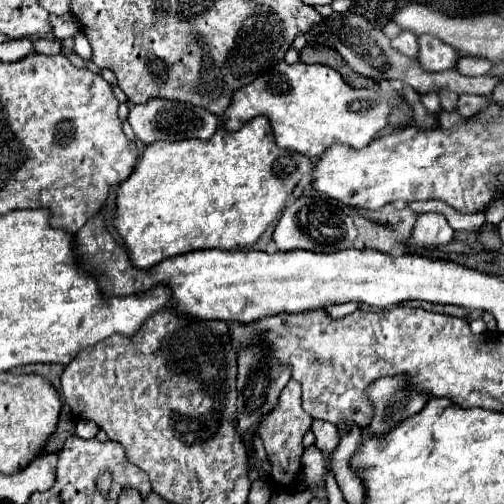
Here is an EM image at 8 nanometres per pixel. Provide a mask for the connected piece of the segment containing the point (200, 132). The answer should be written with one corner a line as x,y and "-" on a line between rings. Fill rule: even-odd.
157,97
157,99
149,99
147,103
133,105
127,121
133,127
135,137
149,145
149,143
161,141
161,139
165,139
165,141
181,141
181,139
191,139
191,137
209,139
215,133
219,119
203,107
197,109
197,107
191,107
189,103
177,103
177,101

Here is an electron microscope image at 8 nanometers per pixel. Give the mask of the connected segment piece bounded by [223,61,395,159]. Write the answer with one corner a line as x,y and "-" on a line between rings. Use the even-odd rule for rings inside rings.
281,61
273,67
273,71
235,91
233,103
223,117
223,127
227,131
237,131
253,117
265,115
271,121
279,147
317,159
321,153
325,153
325,149
337,143
355,149
369,145
375,133
389,123
393,107
395,103
387,93
377,89
349,87
343,77
327,65
287,65

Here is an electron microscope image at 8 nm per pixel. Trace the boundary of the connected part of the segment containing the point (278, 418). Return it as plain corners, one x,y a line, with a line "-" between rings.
291,379
287,383
287,387
281,391
281,397
279,397
275,409
263,421
267,421
267,427
259,425
259,435
263,439
267,457
271,461
269,477
277,479
277,485
281,485
281,487
291,487
293,483
297,483
297,479
301,475
301,453
303,453
301,439
303,439
305,431
311,427
311,417
301,407
301,385
297,385
297,381

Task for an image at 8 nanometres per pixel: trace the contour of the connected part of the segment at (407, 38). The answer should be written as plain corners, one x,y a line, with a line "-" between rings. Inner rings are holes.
399,33
399,37
391,39
391,45
407,57
417,57
417,35
413,33

